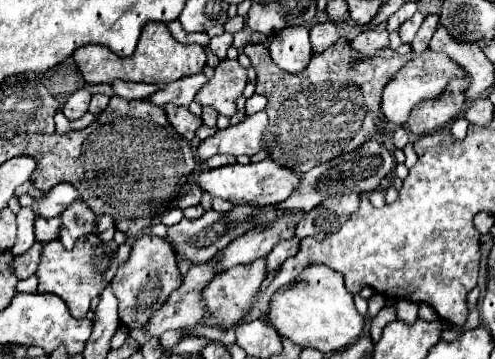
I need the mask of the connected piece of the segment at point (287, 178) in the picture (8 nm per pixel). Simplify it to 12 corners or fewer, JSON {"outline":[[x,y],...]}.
{"outline":[[271,156],[207,170],[197,184],[231,204],[279,204],[301,172]]}

